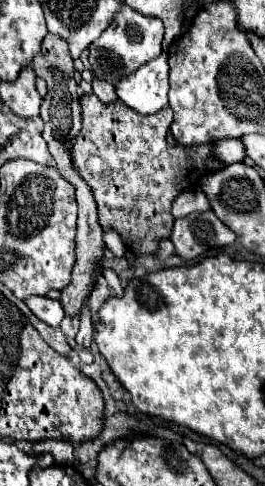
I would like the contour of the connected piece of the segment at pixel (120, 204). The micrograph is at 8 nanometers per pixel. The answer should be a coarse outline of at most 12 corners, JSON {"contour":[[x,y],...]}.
{"contour":[[82,95],[76,169],[134,255],[170,237],[172,201],[224,169],[168,145],[170,107]]}

